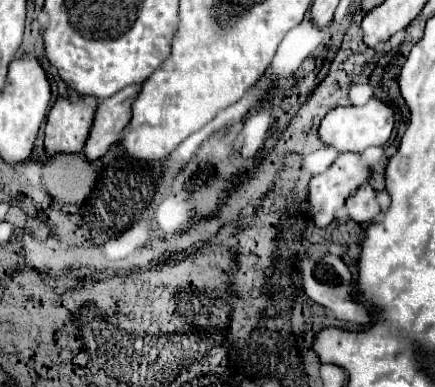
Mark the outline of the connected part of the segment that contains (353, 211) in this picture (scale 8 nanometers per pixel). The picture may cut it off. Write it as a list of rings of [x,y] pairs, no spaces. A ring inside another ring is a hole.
[[[369,184],[359,188],[347,200],[347,210],[349,210],[351,220],[355,222],[373,222],[381,214],[381,206],[375,200],[375,190]]]

